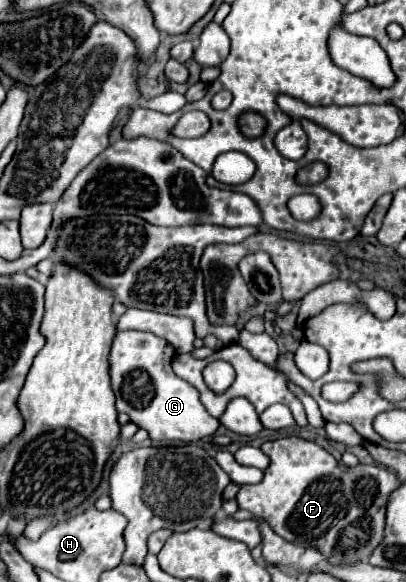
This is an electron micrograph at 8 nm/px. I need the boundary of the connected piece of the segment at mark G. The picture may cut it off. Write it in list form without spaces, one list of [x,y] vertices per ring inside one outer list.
[[[126,330],[118,332],[110,354],[110,378],[116,394],[116,410],[126,412],[134,424],[148,430],[152,440],[182,440],[196,442],[204,436],[212,436],[220,420],[210,416],[198,400],[198,390],[186,380],[178,378],[172,370],[174,348],[164,338],[156,338],[152,332]]]

